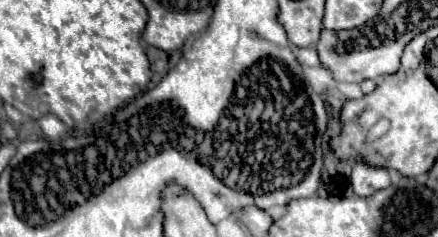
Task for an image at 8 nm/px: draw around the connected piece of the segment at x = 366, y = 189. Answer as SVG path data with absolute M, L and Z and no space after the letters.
M358 159L352 165L352 187L354 193L360 197L368 197L378 189L384 189L390 185L390 171L384 167L372 167Z

